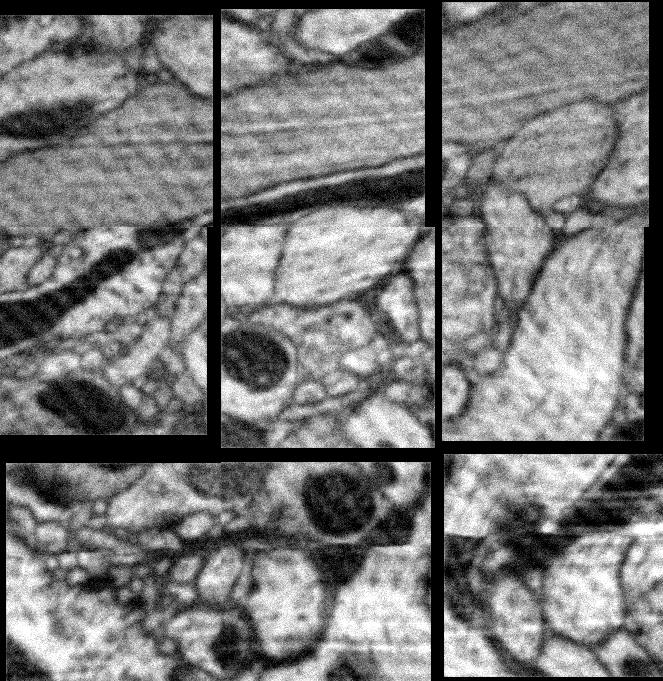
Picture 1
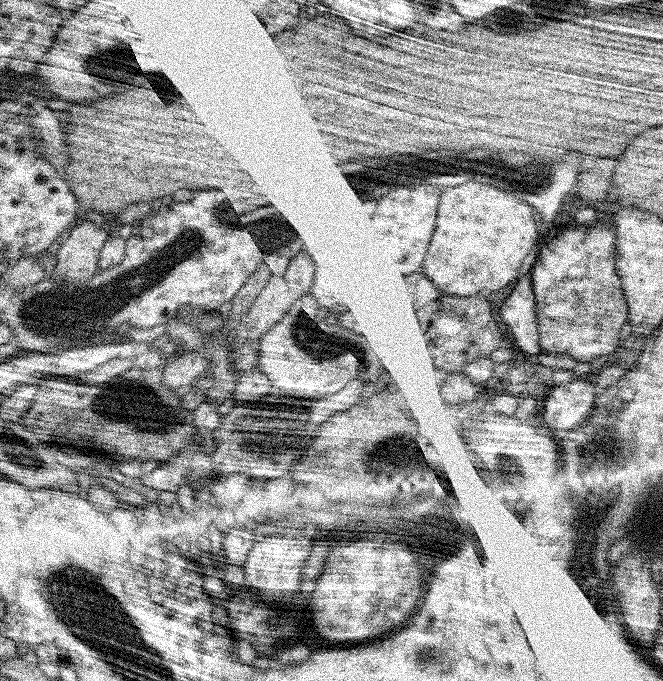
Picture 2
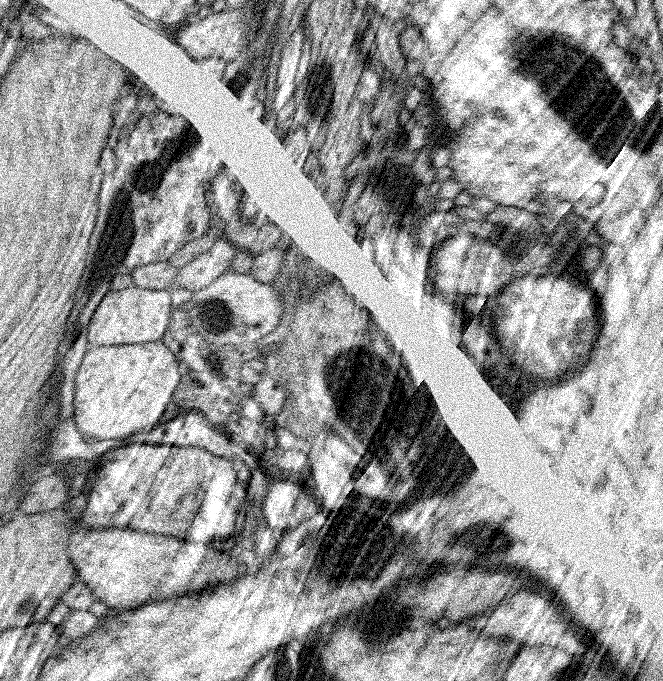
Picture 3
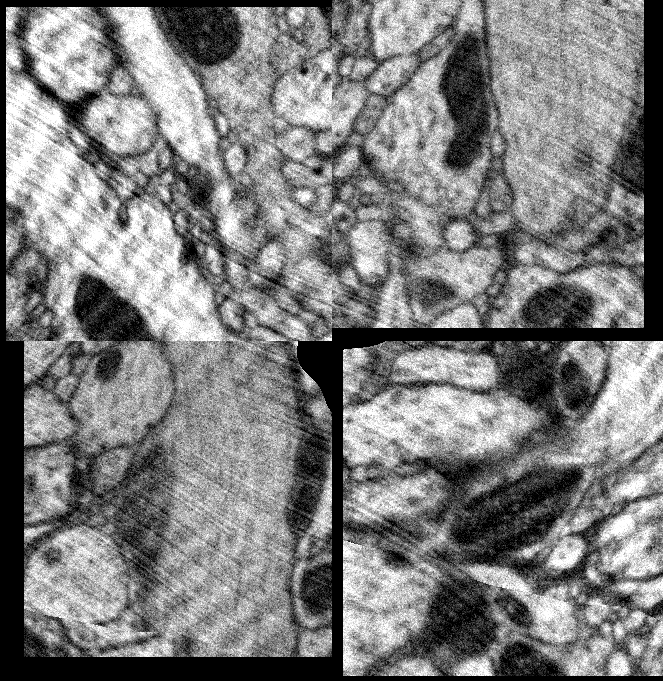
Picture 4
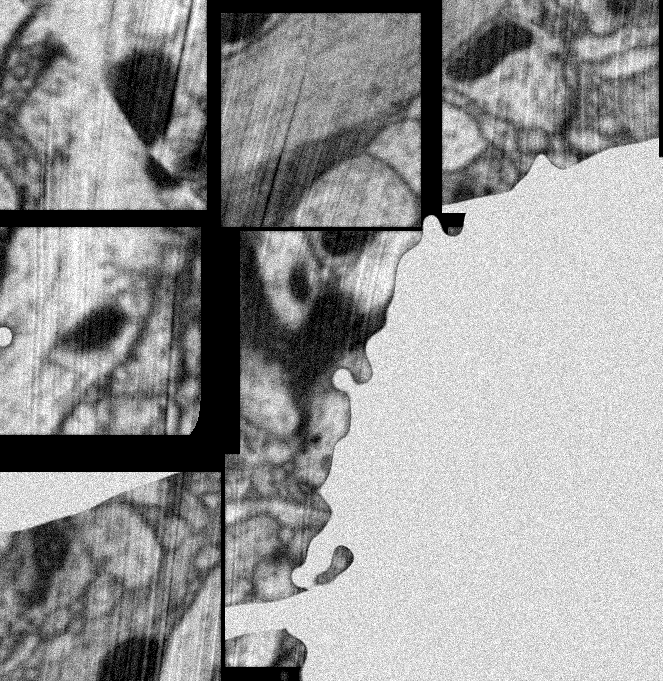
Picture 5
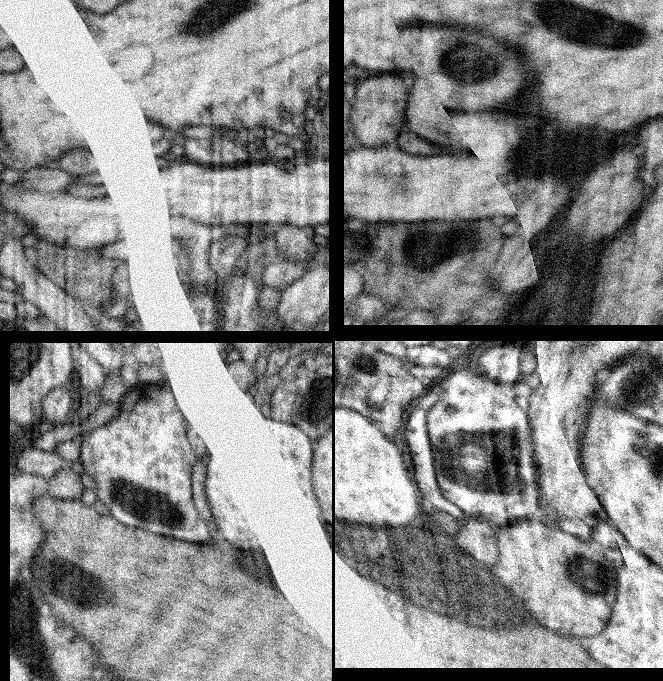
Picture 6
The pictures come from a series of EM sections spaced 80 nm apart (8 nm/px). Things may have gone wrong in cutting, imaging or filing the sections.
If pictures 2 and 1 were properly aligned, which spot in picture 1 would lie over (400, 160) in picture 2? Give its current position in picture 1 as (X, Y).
(234, 207)

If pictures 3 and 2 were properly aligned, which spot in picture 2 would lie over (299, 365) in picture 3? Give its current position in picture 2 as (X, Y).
(383, 414)

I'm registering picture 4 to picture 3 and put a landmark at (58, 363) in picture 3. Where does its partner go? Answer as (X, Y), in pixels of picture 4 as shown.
(149, 591)

